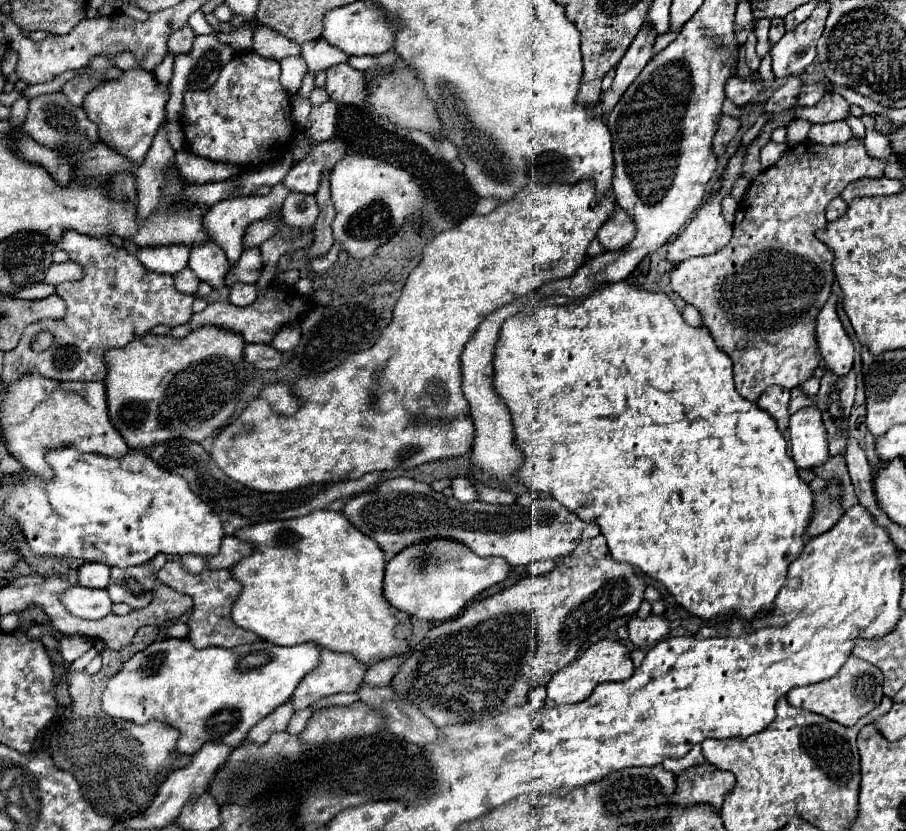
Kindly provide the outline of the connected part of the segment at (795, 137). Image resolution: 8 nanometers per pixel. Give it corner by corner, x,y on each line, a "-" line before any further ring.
795,120
789,130
787,130
787,146
795,146
797,142
807,140
807,132
809,132
811,124
803,122
803,120

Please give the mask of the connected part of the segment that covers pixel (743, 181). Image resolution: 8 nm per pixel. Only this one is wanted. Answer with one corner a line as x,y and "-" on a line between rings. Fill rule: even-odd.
737,178
737,182
731,186
731,196
735,196
735,200
741,202
743,194
745,194
747,188
749,188
749,184
751,184
751,180
747,180
747,178

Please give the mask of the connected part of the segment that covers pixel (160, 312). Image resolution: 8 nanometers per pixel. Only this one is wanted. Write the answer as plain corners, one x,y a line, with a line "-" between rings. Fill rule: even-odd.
71,230
57,246
65,250
73,262
85,266
85,276
79,282
57,286
57,294
67,304
67,314
61,320
29,324
17,348
5,352
1,380
15,382
25,374
41,374
53,380
105,380
107,364
103,356
107,350
127,346
157,324
175,328
189,322
195,296
177,292
173,276
147,272
135,256
127,254
123,248
115,248
109,238
93,238
-
41,330
49,330
55,340
45,352
33,352
29,342

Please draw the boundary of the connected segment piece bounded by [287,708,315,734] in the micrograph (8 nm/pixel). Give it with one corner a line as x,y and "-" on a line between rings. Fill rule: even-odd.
305,708
305,710
301,710
301,712
295,712
293,714
293,718
291,718
291,722
289,722
289,732
291,734
301,734
301,730
307,726
307,722
309,722
309,718
315,714
315,708

